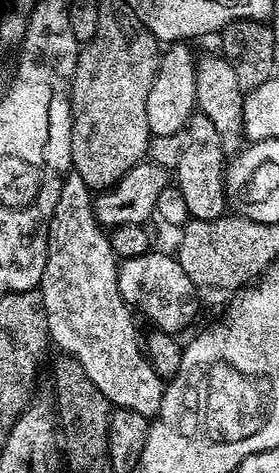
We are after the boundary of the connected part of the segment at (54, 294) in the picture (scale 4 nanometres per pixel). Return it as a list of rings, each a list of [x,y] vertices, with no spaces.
[[[75,173],[66,174],[61,180],[61,188],[59,189],[59,201],[55,201],[55,209],[53,216],[49,222],[49,240],[47,241],[47,265],[43,269],[43,277],[41,278],[40,292],[43,301],[43,309],[45,310],[45,320],[47,321],[47,329],[49,337],[54,348],[58,347],[58,352],[64,353],[68,358],[79,361],[79,365],[83,365],[83,373],[87,373],[87,377],[91,377],[91,381],[95,381],[99,393],[103,393],[103,397],[107,397],[107,401],[114,408],[122,407],[123,409],[131,409],[135,413],[146,417],[156,415],[161,398],[165,392],[165,383],[155,373],[155,369],[150,365],[149,360],[143,350],[142,340],[137,340],[137,327],[133,324],[135,320],[134,312],[128,303],[123,301],[123,297],[119,293],[119,281],[117,280],[117,268],[119,266],[119,258],[112,249],[112,241],[110,236],[103,230],[102,225],[97,222],[96,215],[93,212],[94,192],[83,181],[83,177],[79,177]]]

